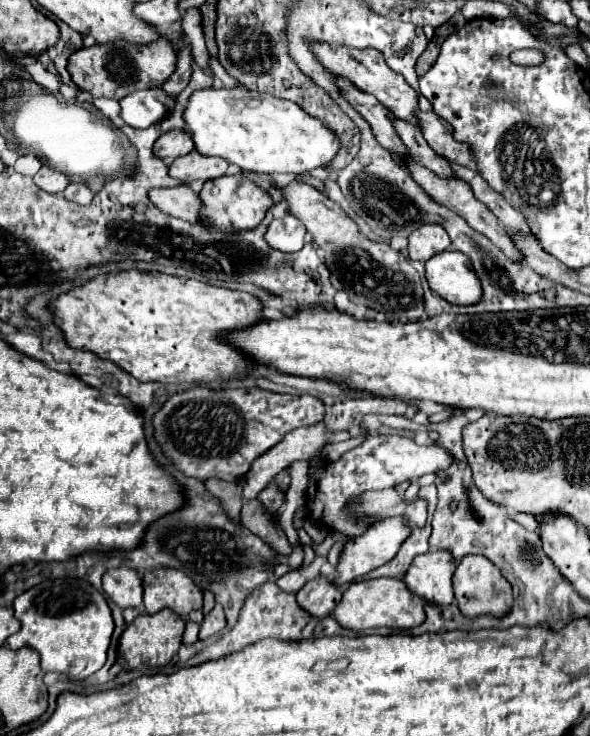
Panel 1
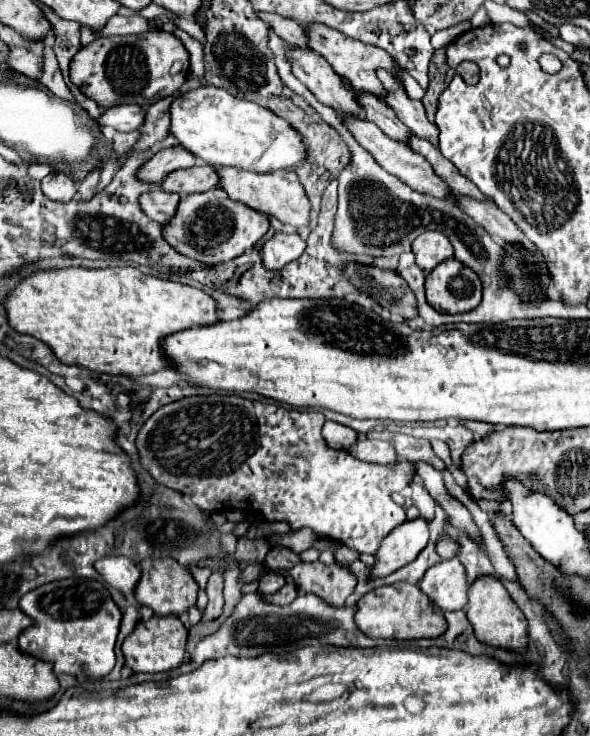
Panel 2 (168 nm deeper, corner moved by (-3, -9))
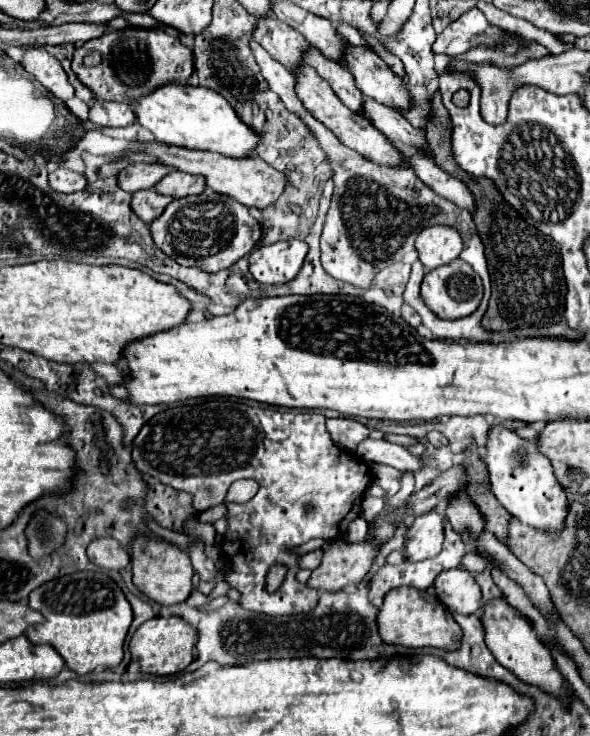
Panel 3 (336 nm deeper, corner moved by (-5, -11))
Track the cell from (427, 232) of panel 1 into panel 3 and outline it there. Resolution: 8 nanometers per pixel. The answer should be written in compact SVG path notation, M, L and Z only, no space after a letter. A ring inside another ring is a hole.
M428 226L416 238L420 262L430 270L458 258L462 246L462 236L452 226Z

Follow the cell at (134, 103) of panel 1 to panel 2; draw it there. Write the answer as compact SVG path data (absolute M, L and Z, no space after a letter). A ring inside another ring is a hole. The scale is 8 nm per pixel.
M136 104L112 106L102 114L98 124L112 126L118 132L132 132L132 130L138 130L144 124L144 116L146 116L146 112Z

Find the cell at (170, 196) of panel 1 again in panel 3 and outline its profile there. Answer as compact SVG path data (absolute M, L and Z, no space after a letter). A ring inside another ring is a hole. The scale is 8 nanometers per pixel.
M150 188L150 190L134 192L134 194L132 194L130 208L134 210L134 214L136 214L142 222L150 224L154 218L158 218L158 216L164 212L166 204L170 204L170 202L172 202L172 198L162 196L162 194L158 194L158 192L154 192L154 188Z

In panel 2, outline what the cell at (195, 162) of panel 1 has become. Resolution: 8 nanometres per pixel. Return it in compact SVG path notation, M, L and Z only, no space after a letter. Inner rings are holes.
M196 164L192 168L170 172L164 178L162 188L166 192L176 192L176 194L194 194L194 192L212 190L218 184L220 184L220 178L216 168L208 164Z

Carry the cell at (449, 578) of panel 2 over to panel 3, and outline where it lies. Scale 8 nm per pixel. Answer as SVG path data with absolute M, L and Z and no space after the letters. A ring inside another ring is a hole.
M452 568L442 572L434 582L438 598L450 612L474 614L482 606L482 592L474 576L464 568Z

